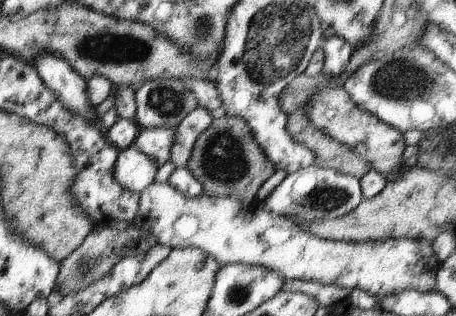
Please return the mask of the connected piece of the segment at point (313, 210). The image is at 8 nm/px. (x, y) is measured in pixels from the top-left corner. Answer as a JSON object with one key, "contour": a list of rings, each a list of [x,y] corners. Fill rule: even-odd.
{"contour":[[[314,164],[288,174],[263,201],[263,209],[274,216],[284,216],[300,228],[318,220],[332,220],[353,212],[362,202],[360,180],[352,174]]]}

